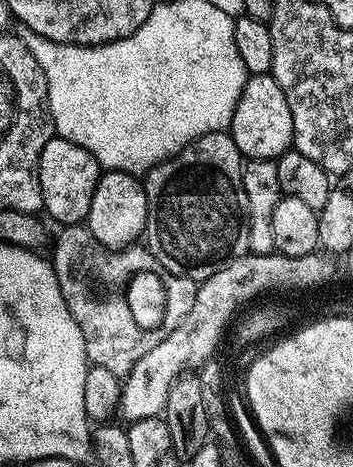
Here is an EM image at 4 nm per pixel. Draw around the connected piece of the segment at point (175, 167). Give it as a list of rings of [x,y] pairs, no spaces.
[[[228,130],[212,131],[186,145],[144,180],[149,208],[143,243],[163,269],[179,277],[202,281],[218,273],[222,264],[250,250],[247,193],[243,193],[241,180],[242,162],[241,150],[235,145],[232,134]]]

